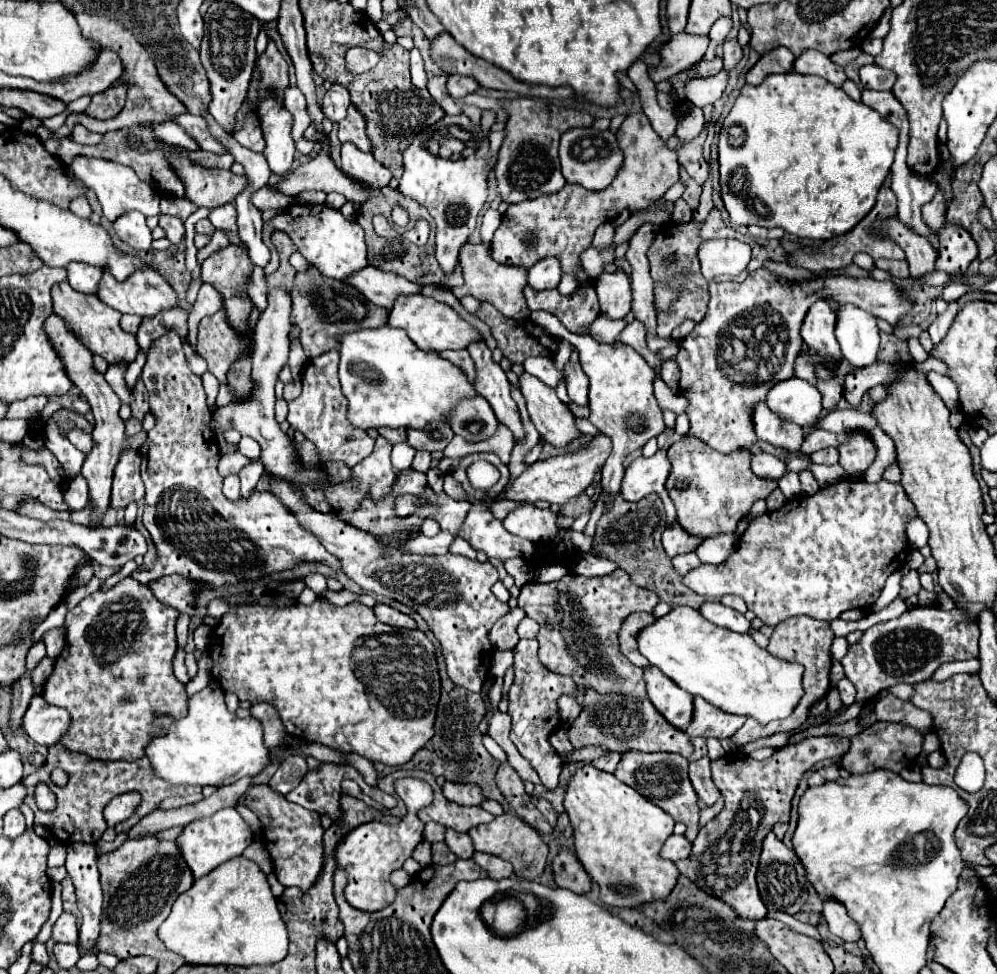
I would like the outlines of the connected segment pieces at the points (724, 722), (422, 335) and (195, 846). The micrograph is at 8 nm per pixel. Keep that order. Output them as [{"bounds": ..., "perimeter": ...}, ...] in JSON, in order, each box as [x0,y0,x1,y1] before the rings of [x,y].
[{"bounds":[688,698,746,738],"perimeter":[[[694,698],[694,718],[688,726],[688,736],[704,736],[704,738],[732,738],[736,730],[746,722],[744,716],[728,716],[718,708],[712,708],[706,700]]]},{"bounds":[388,294,484,352],"perimeter":[[[416,294],[416,296],[402,296],[396,300],[388,324],[392,328],[402,328],[408,332],[410,340],[424,352],[442,352],[442,350],[464,350],[472,342],[484,340],[484,336],[470,324],[466,322],[458,312],[454,312],[448,304],[442,304],[434,298]]]},{"bounds":[176,808,254,878],"perimeter":[[[224,808],[212,814],[210,818],[188,824],[176,842],[180,844],[180,852],[184,852],[184,860],[188,860],[188,866],[192,868],[194,878],[202,878],[222,862],[240,856],[250,846],[252,838],[254,834],[250,826],[242,820],[242,816],[234,808]]]}]

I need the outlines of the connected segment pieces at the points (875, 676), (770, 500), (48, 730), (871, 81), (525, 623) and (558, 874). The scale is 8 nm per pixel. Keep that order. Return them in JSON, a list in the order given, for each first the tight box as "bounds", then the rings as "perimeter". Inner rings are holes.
[{"bounds":[844,608,978,700],"perimeter":[[[912,608],[900,618],[880,622],[864,632],[860,642],[848,648],[844,656],[844,670],[848,680],[856,686],[856,700],[872,700],[880,690],[894,684],[918,684],[930,680],[932,674],[944,662],[978,658],[978,626],[966,618],[964,610],[952,608],[950,612],[940,608]]]},{"bounds":[766,487,787,512],"perimeter":[[[777,487],[770,496],[766,499],[767,509],[769,512],[773,512],[776,510],[780,510],[785,502],[787,501],[784,494],[782,494],[781,490]]]},{"bounds":[24,696,70,746],"perimeter":[[[34,696],[26,714],[24,714],[24,730],[28,736],[42,746],[54,746],[62,740],[62,736],[70,728],[68,710],[48,706],[42,696]]]},{"bounds":[860,64,896,90],"perimeter":[[[868,64],[860,68],[860,82],[870,90],[892,90],[896,82],[896,74],[892,70],[878,68],[876,64]]]},{"bounds":[518,618,538,638],"perimeter":[[[524,618],[520,624],[518,624],[518,636],[520,638],[534,638],[538,632],[538,624],[536,620],[532,618]]]},{"bounds":[552,850,592,894],"perimeter":[[[570,850],[560,852],[552,860],[552,876],[554,876],[556,886],[568,888],[576,894],[588,894],[592,888],[592,878],[584,870],[584,866],[576,858],[576,854],[572,854]]]}]

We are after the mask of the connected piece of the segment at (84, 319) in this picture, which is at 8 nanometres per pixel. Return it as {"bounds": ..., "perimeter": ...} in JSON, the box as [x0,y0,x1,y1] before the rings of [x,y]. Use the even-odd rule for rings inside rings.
{"bounds":[52,282,140,364],"perimeter":[[[68,282],[56,284],[52,288],[54,298],[54,312],[66,322],[68,330],[92,352],[102,356],[108,364],[130,364],[136,360],[136,354],[140,350],[136,336],[124,332],[120,328],[120,312],[114,308],[108,308],[104,302],[98,300],[98,296],[80,296],[80,292],[72,290]]]}

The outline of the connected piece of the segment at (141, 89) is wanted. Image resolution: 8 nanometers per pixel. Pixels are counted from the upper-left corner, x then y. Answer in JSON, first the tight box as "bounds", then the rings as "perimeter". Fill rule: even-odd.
{"bounds":[53,14,186,138],"perimeter":[[[76,14],[76,20],[78,20],[78,26],[82,30],[82,36],[92,38],[92,40],[100,40],[102,48],[112,48],[114,52],[120,54],[120,58],[124,60],[124,66],[126,66],[124,74],[128,76],[126,84],[130,86],[130,90],[128,90],[126,106],[120,112],[120,116],[116,116],[112,120],[106,120],[106,122],[100,122],[100,120],[94,120],[94,118],[82,118],[80,114],[71,114],[61,128],[56,130],[56,132],[53,131],[53,138],[55,138],[55,133],[57,138],[67,136],[77,123],[84,124],[92,132],[104,134],[104,132],[110,132],[110,130],[116,130],[116,128],[122,128],[122,126],[132,126],[132,124],[142,124],[142,122],[160,124],[160,122],[168,122],[168,120],[180,116],[180,114],[186,114],[184,104],[160,80],[156,64],[150,58],[150,54],[146,52],[146,48],[118,20],[112,20],[112,18],[106,18],[106,16],[98,16],[98,14]]]}

